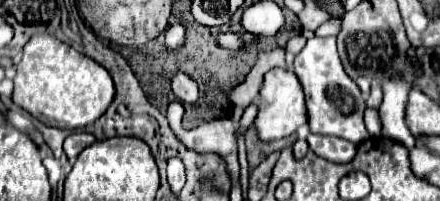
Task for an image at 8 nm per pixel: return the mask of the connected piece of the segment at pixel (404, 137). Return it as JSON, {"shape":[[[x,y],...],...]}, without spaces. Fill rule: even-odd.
{"shape":[[[389,79],[383,81],[383,93],[385,99],[379,109],[379,117],[383,121],[383,131],[381,135],[387,139],[393,139],[401,143],[407,149],[415,147],[415,137],[411,137],[403,113],[405,113],[405,103],[407,103],[407,93],[413,85],[405,79]]]}

